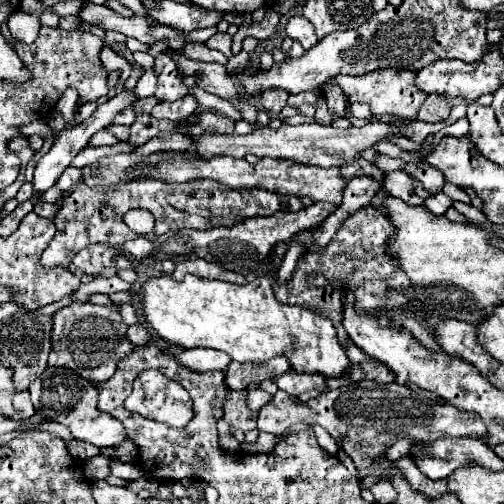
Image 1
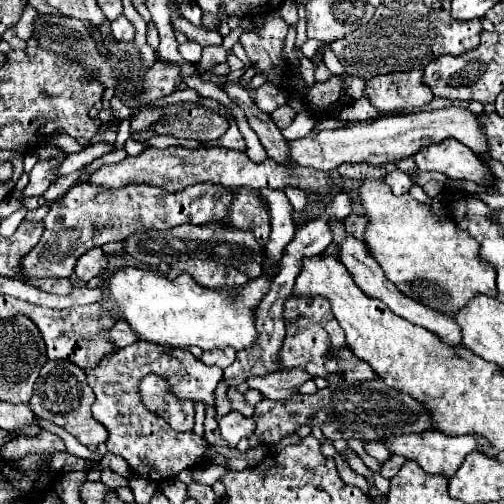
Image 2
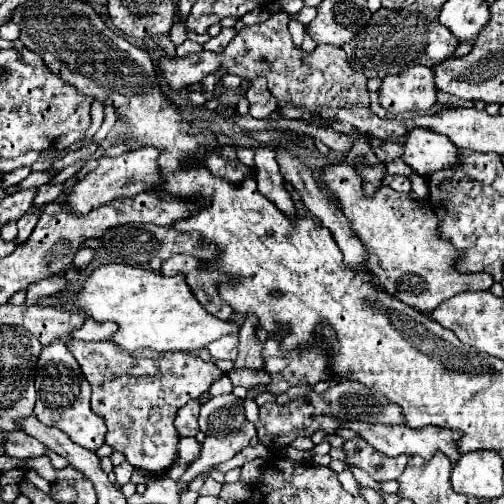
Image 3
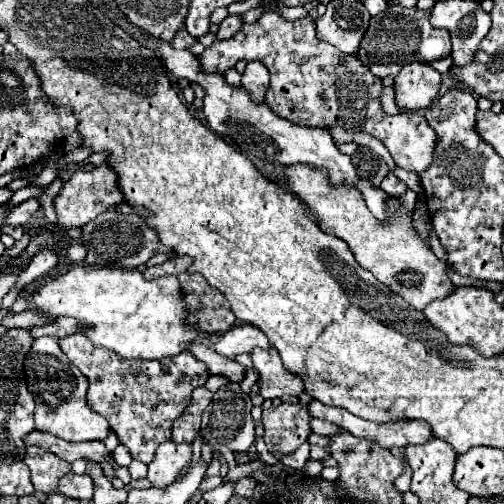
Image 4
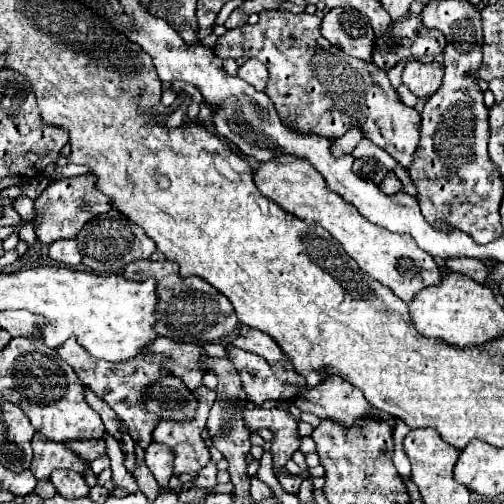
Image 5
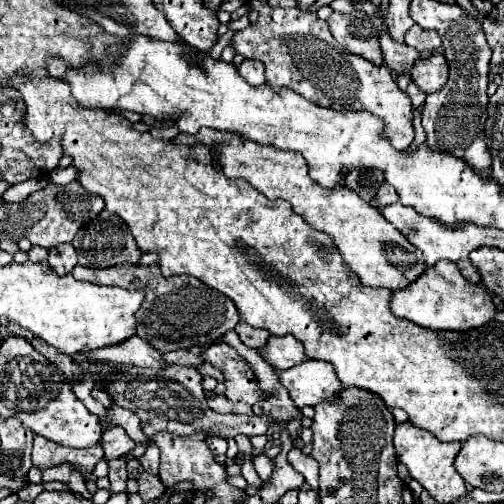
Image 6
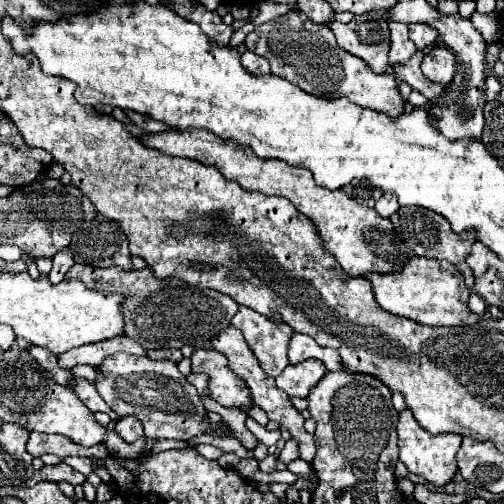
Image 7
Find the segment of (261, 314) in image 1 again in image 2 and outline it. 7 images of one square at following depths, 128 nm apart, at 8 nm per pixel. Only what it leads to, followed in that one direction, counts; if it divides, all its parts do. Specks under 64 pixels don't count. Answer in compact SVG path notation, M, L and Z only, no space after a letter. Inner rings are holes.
M260 190L264 198L268 198L270 208L270 222L272 232L268 244L264 246L264 274L248 280L244 288L228 288L228 290L210 290L200 284L188 274L178 276L174 282L166 276L140 270L140 268L122 268L108 280L108 294L116 304L116 312L130 324L138 340L148 340L162 344L166 348L190 348L198 346L202 350L212 348L234 348L236 352L248 350L258 340L258 330L254 324L254 310L256 304L264 298L270 290L270 282L274 276L274 268L282 258L284 246L294 238L294 222L292 222L292 204L288 202L286 194L280 190Z

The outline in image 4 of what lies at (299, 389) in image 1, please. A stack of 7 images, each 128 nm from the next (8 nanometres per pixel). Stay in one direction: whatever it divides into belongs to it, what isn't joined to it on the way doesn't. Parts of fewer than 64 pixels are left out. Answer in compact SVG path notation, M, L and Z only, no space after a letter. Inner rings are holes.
M202 342L190 344L188 350L192 352L192 356L196 356L198 360L202 360L210 368L210 374L222 374L222 376L230 378L232 382L242 382L244 376L246 376L246 368L242 364L238 364L238 362L234 362L230 358L218 356L212 348L208 348Z

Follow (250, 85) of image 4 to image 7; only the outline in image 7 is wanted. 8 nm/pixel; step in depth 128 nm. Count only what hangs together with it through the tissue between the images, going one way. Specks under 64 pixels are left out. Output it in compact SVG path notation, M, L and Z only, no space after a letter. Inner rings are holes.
M248 50L242 54L242 66L250 74L254 74L254 76L266 76L266 74L270 74L268 60L266 58L260 58L260 56L256 56L254 52L248 52Z

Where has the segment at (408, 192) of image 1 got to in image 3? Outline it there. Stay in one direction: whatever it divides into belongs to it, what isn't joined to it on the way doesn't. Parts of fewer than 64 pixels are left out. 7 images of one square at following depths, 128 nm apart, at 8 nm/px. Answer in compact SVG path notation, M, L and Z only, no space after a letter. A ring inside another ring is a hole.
M386 174L384 184L398 190L398 192L410 192L410 178L406 178L406 176L390 176L390 174Z

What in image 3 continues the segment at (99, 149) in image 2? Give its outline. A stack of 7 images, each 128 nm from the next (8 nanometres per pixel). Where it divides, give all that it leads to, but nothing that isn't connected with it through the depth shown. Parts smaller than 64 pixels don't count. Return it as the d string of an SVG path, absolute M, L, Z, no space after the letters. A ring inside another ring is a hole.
M58 171L31 172L25 180L17 185L18 190L39 188L40 186L47 184L57 173Z

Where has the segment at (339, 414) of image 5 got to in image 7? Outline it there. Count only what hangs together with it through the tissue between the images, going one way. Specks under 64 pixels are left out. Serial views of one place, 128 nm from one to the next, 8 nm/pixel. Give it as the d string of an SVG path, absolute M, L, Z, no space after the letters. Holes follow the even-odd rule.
M306 360L296 366L288 364L284 372L276 378L276 386L284 390L290 398L306 398L326 372L328 370L324 368L324 364L320 364L320 360Z

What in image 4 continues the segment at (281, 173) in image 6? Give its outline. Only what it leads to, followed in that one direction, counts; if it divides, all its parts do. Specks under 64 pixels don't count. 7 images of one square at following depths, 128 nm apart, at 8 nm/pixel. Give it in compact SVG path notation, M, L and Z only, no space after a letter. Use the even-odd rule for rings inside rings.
M294 164L286 168L286 178L294 194L298 194L308 210L320 220L320 228L342 238L352 248L356 262L362 268L372 272L376 280L386 284L394 294L402 296L416 310L424 310L432 300L440 300L454 292L456 286L446 274L446 262L438 260L430 246L420 238L412 224L412 216L400 208L398 200L392 198L388 202L392 220L380 222L370 214L356 188L348 188L348 184L330 184L324 168Z

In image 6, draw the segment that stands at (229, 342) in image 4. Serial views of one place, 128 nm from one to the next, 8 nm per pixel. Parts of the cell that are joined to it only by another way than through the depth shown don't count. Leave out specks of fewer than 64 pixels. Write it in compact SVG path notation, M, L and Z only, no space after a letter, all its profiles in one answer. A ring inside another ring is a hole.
M270 336L260 356L276 370L288 370L306 360L304 346L294 336Z

